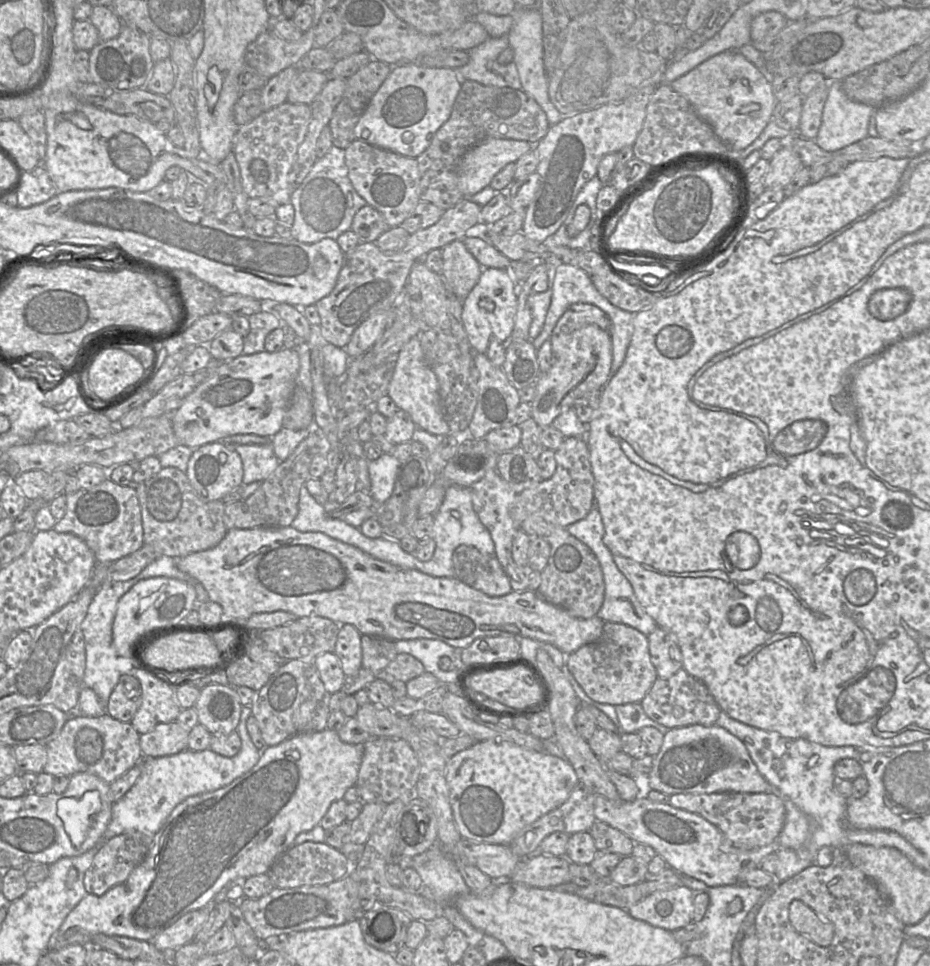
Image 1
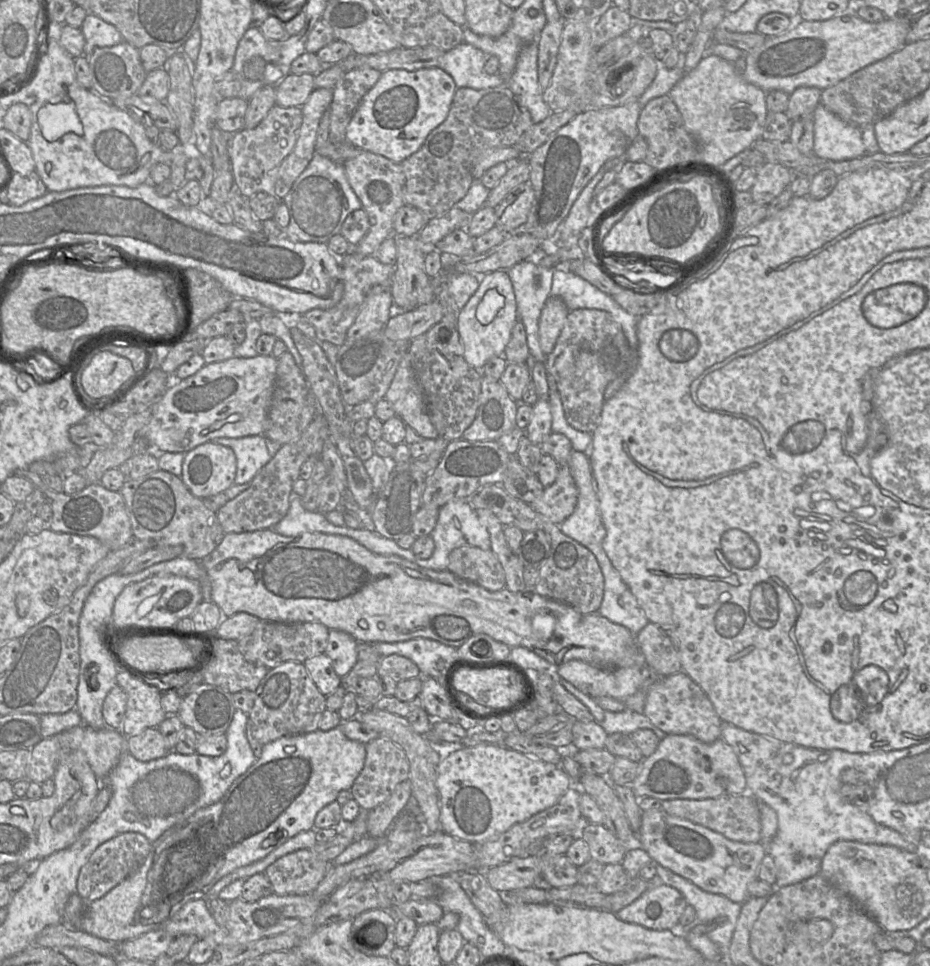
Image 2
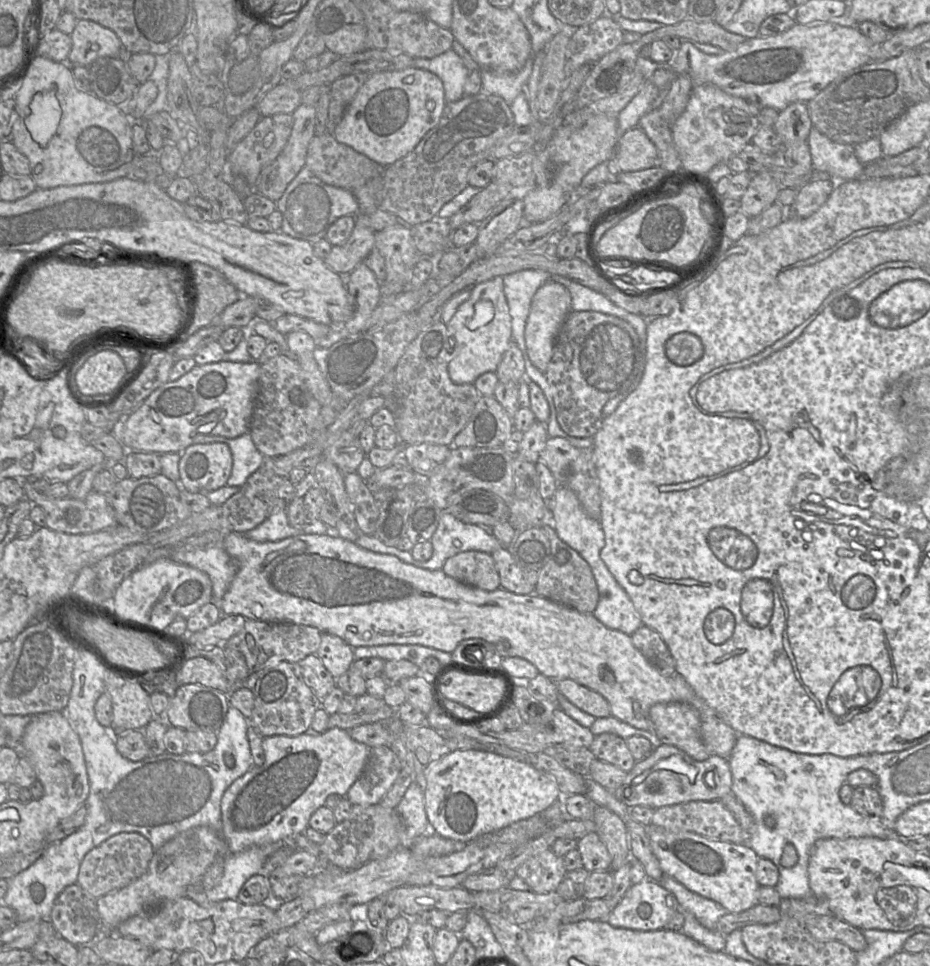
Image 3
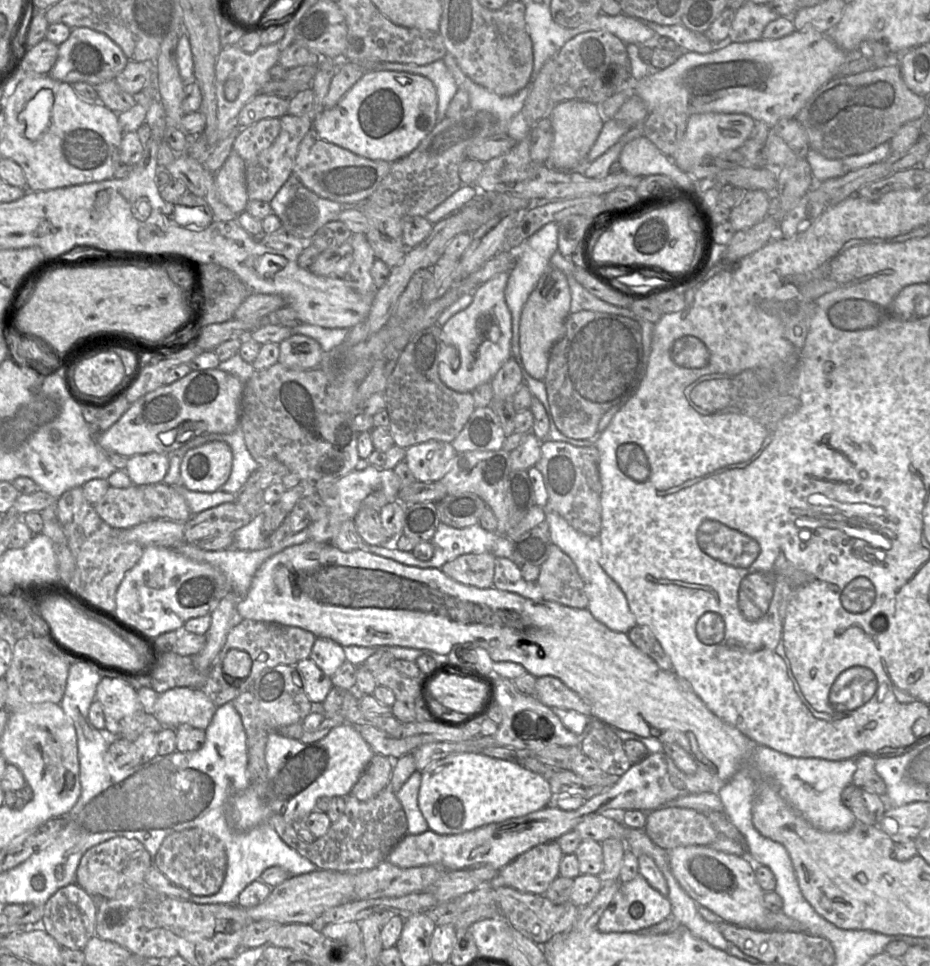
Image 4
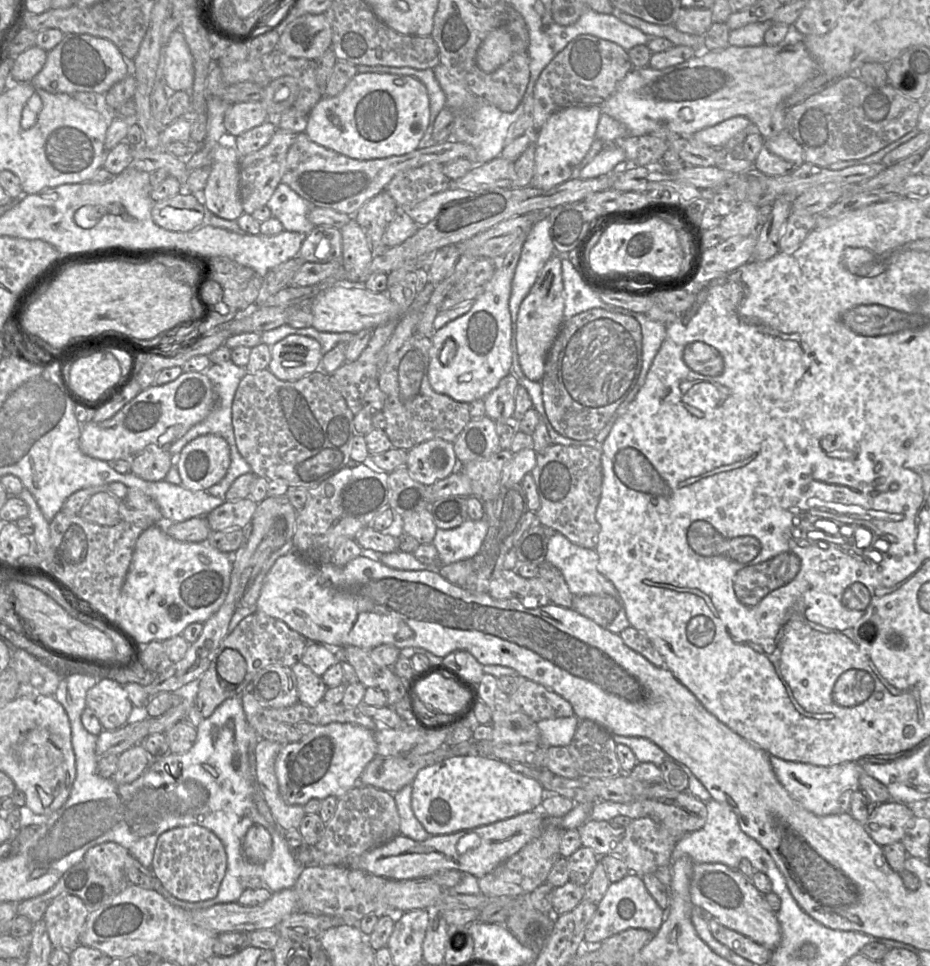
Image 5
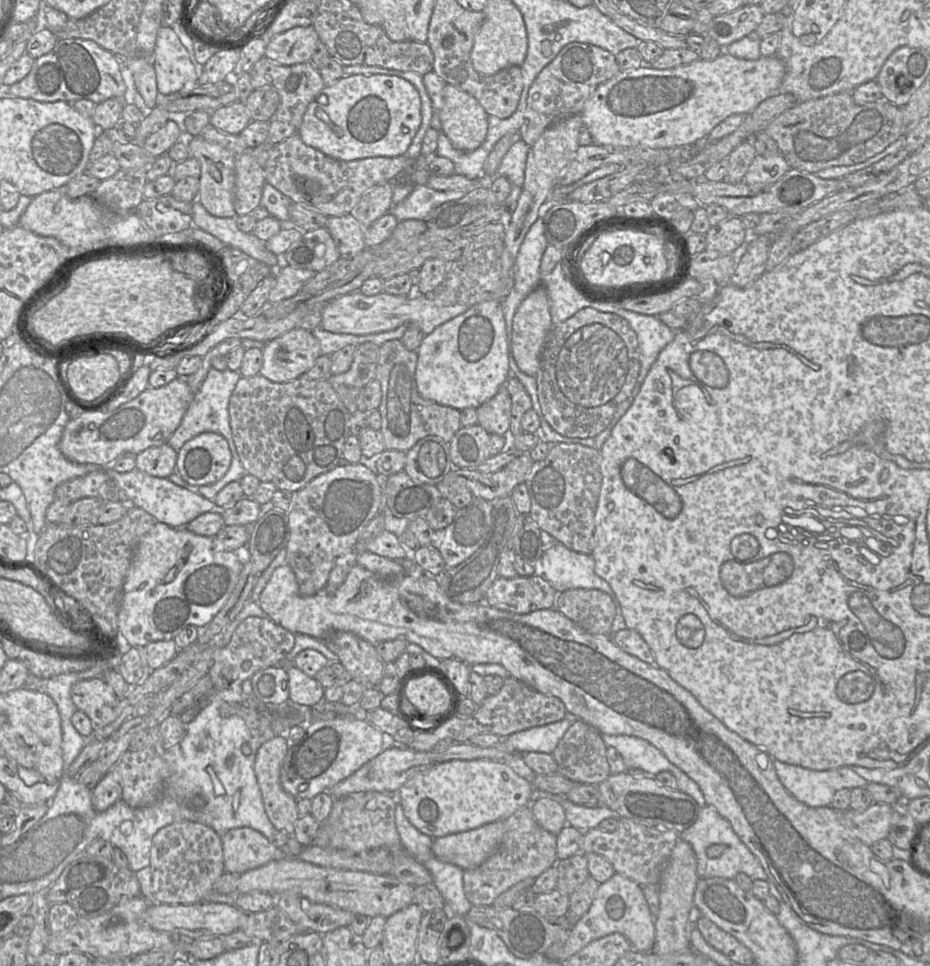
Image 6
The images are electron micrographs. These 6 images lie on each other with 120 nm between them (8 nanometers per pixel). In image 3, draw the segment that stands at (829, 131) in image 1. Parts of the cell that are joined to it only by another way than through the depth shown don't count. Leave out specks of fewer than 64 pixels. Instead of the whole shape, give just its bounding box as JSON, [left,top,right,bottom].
[807,126,864,182]

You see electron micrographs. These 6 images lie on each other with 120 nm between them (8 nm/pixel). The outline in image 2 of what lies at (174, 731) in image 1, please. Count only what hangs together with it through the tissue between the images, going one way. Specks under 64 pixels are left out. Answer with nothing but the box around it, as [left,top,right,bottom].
[126,728,170,761]

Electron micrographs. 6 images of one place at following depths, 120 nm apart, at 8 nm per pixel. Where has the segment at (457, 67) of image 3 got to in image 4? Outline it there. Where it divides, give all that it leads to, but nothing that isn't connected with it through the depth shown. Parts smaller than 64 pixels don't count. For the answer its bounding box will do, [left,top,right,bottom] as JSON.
[360,59,458,123]

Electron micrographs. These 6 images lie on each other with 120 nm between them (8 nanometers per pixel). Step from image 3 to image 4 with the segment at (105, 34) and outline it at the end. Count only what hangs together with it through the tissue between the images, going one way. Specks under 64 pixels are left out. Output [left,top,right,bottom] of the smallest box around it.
[48,27,128,86]

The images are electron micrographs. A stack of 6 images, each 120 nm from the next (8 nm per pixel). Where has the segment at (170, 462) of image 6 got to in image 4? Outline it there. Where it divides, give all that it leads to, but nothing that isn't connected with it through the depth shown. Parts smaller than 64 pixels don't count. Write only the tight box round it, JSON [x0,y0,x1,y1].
[125,453,169,486]

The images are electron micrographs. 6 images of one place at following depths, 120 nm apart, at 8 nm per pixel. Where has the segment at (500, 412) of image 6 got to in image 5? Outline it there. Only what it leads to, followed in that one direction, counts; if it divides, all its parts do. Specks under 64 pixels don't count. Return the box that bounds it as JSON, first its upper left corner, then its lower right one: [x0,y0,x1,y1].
[483,373,519,422]

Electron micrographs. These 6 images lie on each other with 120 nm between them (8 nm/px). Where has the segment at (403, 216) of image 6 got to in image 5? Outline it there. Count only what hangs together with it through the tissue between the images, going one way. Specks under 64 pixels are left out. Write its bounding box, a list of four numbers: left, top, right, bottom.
[404,189,473,227]

